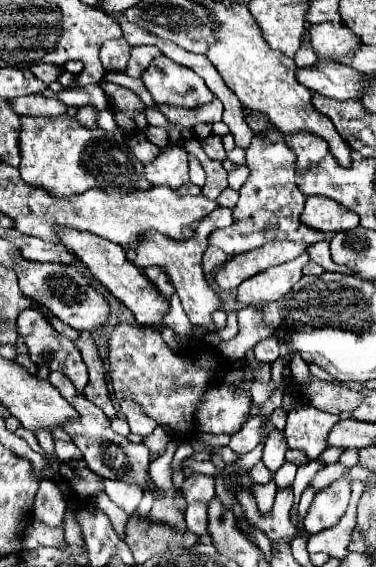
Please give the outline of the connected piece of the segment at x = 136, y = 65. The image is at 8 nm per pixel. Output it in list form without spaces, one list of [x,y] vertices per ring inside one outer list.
[[[131,46],[131,58],[127,62],[125,74],[139,78],[139,74],[143,74],[147,62],[151,62],[155,54],[161,54],[157,46]]]

